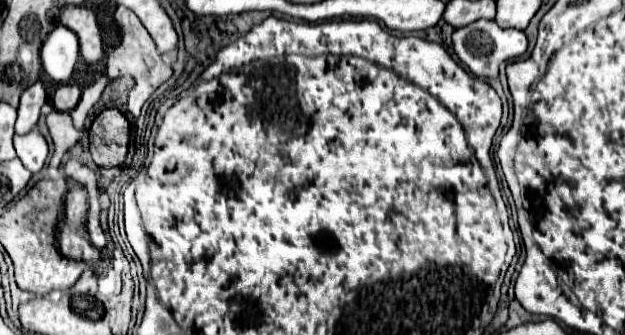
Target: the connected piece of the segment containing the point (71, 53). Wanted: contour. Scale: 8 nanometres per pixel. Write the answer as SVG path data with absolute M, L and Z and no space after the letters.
M58 22L53 32L47 34L47 40L43 42L43 48L41 48L41 62L45 72L55 82L67 82L78 63L79 52L77 35Z

